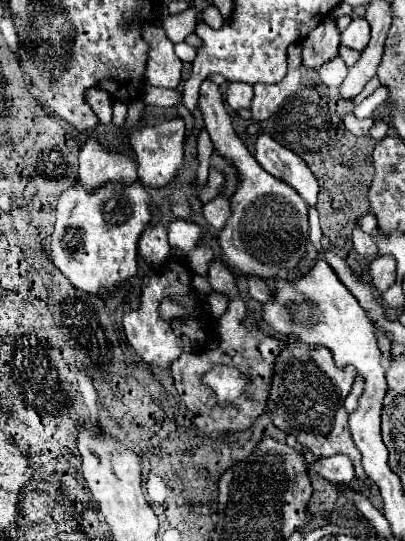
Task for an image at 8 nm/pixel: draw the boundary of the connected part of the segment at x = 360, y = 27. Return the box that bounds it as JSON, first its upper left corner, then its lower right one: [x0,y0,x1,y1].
[341,17,371,51]

